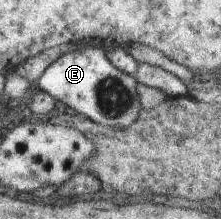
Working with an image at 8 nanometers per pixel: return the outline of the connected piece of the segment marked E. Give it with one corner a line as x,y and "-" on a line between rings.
86,48
68,54
63,53
42,72
40,78
36,80
36,86
41,92
52,96
56,102
62,102
66,107
72,108
96,124
110,126
110,128
126,128
137,120
144,110
140,108
140,101
136,96
136,82
132,76
117,70
108,62
107,50
102,52
98,48

